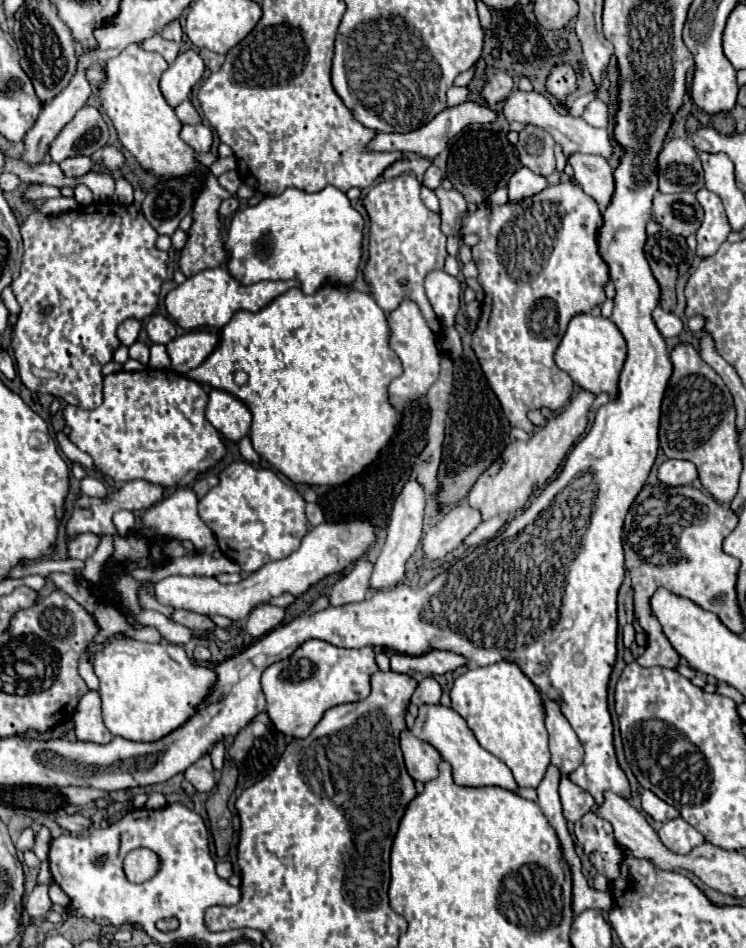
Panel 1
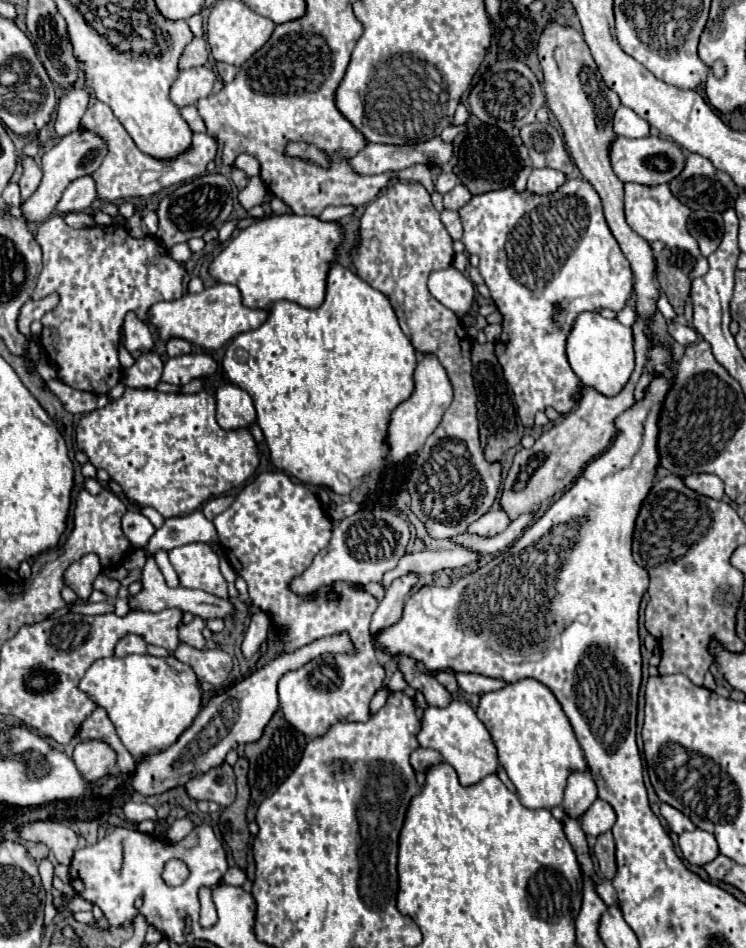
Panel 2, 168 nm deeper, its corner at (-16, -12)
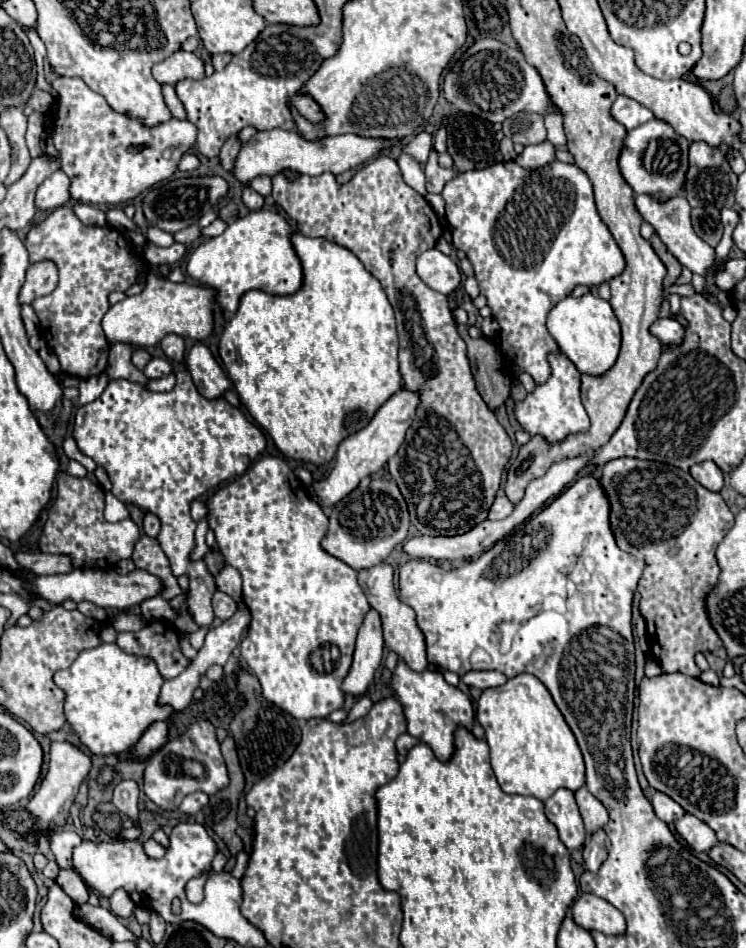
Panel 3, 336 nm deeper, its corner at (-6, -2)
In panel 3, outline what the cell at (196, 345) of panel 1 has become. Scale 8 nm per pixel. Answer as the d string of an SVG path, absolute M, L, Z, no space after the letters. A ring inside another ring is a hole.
M152 358L144 368L144 374L148 378L162 378L162 376L168 376L170 372L172 372L172 364L166 358Z

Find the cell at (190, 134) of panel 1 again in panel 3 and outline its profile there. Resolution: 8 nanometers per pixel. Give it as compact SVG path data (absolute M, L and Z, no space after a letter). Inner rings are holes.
M60 76L54 80L54 88L58 90L56 102L56 116L54 124L48 120L48 130L52 128L54 146L62 158L62 170L70 176L70 196L82 204L122 204L136 198L140 192L148 190L150 186L168 180L176 170L180 158L194 146L198 128L188 120L172 118L170 122L146 128L138 120L132 120L124 114L114 112L102 94L90 90L84 80L80 78L66 78Z

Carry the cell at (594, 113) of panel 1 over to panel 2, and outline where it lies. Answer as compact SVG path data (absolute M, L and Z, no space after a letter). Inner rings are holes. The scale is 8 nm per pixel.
M620 106L614 114L614 132L618 136L626 136L626 138L644 138L650 134L650 124L640 118L634 110Z

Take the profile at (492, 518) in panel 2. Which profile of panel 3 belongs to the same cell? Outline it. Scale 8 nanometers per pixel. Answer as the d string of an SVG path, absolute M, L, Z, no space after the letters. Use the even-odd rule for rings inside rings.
M500 492L500 494L496 496L496 500L494 500L490 512L488 512L488 520L502 520L502 518L510 516L512 508L514 508L514 504Z

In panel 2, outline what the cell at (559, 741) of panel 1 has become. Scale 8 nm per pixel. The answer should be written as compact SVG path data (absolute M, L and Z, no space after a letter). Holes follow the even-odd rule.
M586 770L582 774L574 772L568 778L568 788L566 788L566 794L564 794L562 810L564 810L566 816L580 820L596 798L598 798L596 796L596 784L590 776L590 770Z

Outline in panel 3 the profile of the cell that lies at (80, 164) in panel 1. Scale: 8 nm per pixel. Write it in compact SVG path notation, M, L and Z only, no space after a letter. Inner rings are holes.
M56 170L50 178L46 178L36 192L36 208L48 212L68 204L70 200L70 178L66 178L62 170Z

